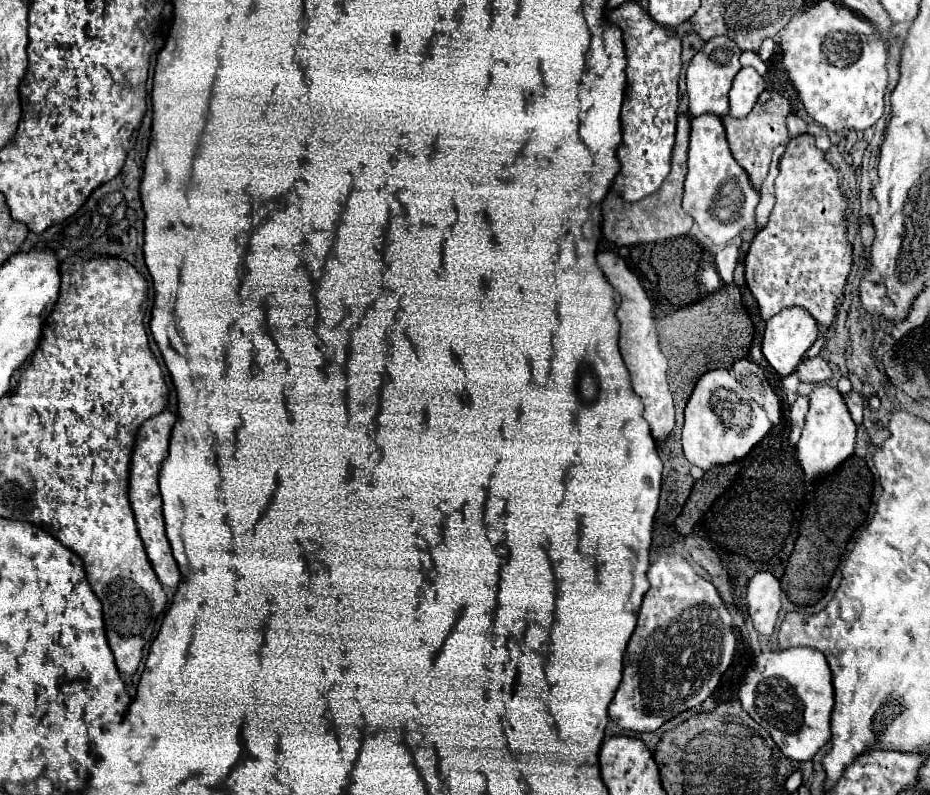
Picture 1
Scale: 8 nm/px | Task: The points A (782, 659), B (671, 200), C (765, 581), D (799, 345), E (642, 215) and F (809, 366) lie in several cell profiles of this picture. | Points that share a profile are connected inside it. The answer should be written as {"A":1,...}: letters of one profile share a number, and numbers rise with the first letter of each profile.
{"A":1,"B":2,"C":3,"D":4,"E":2,"F":5}

